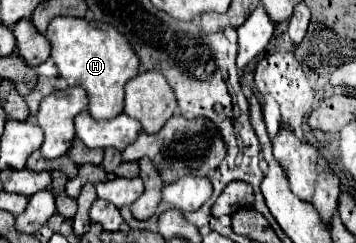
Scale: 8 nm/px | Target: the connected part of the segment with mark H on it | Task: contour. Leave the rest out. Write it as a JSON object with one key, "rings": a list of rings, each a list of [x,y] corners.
{"rings":[[[54,18],[48,24],[46,40],[52,46],[52,62],[68,86],[80,86],[88,94],[88,114],[94,120],[110,120],[122,114],[124,84],[138,74],[138,56],[118,30],[102,22],[88,22],[84,18]]]}

